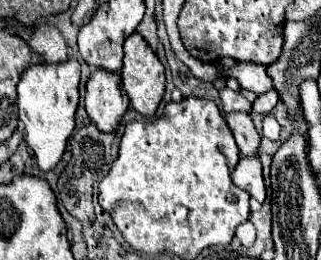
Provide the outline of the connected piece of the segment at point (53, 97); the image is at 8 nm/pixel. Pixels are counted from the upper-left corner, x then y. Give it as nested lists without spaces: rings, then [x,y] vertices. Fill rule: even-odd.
[[[75,59],[57,65],[33,65],[21,75],[17,85],[19,119],[25,127],[25,141],[33,149],[41,171],[51,171],[67,149],[67,139],[75,127],[75,111],[79,105],[79,81],[81,67]]]

